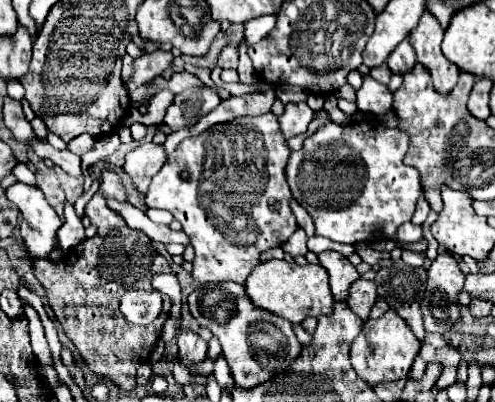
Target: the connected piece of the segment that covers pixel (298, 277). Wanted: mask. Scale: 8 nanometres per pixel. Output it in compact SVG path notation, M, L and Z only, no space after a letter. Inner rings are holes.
M279 259L259 263L245 283L247 295L261 309L267 309L291 323L301 323L307 317L321 317L333 311L333 293L329 291L329 277L321 265L297 265Z

